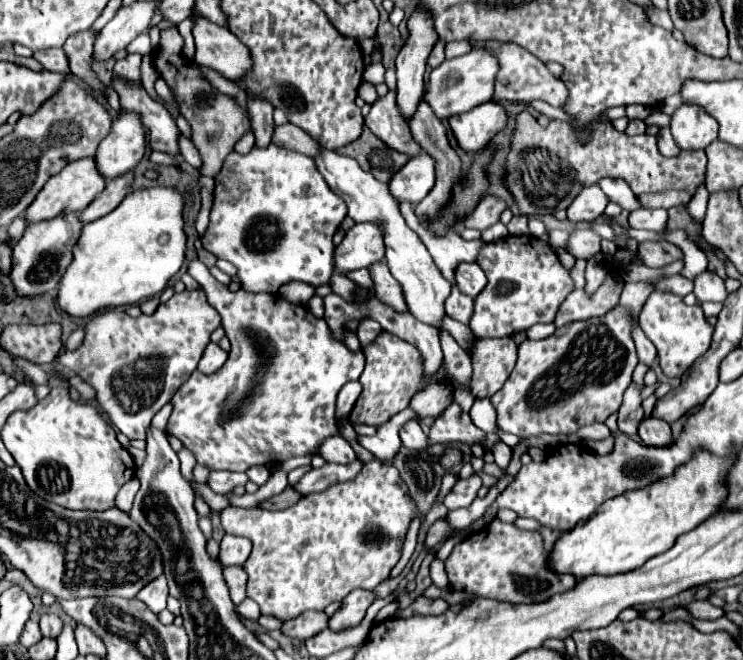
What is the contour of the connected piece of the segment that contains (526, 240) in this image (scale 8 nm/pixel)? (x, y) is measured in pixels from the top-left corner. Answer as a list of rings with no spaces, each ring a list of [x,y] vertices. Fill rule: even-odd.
[[[529,234],[485,244],[477,264],[489,280],[487,288],[475,298],[475,312],[469,322],[471,332],[479,338],[503,338],[539,322],[553,322],[559,304],[573,290],[573,280],[551,246]]]

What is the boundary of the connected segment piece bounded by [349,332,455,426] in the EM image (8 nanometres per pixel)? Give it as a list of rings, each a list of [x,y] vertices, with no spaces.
[[[381,332],[375,342],[365,346],[365,358],[367,366],[361,374],[359,382],[363,384],[363,392],[357,398],[353,410],[351,410],[351,424],[369,424],[369,426],[381,426],[397,412],[405,410],[411,402],[411,398],[425,390],[429,384],[455,384],[451,374],[445,372],[445,366],[441,366],[431,380],[423,380],[423,356],[419,356],[419,350],[413,344],[407,344],[405,340],[399,340],[395,334]]]

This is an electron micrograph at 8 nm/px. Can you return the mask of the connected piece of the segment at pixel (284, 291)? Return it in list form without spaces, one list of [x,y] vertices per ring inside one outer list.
[[[289,282],[287,286],[279,288],[279,294],[287,300],[299,302],[299,304],[307,304],[307,300],[315,294],[315,288],[303,284],[303,282]]]

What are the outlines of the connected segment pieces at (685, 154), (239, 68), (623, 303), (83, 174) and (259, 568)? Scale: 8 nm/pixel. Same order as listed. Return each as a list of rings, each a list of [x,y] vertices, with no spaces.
[[[521,112],[517,116],[517,130],[513,136],[513,148],[507,158],[507,186],[515,194],[521,214],[531,216],[531,214],[553,214],[557,210],[565,210],[571,206],[571,200],[575,196],[591,186],[597,184],[601,178],[623,178],[635,194],[645,194],[645,192],[665,192],[665,190],[689,190],[695,192],[695,188],[705,180],[707,168],[707,156],[704,150],[684,150],[675,158],[667,158],[659,152],[657,148],[657,138],[649,134],[641,136],[629,136],[625,132],[615,130],[611,122],[597,122],[595,130],[591,130],[591,140],[581,142],[577,132],[573,130],[571,124],[561,122],[561,120],[551,120],[547,128],[539,126],[539,122],[529,114]]]
[[[193,16],[193,38],[197,46],[195,62],[221,72],[237,84],[237,80],[251,68],[249,50],[229,28],[211,24],[205,16]]]
[[[661,278],[627,282],[623,286],[619,308],[613,308],[599,318],[565,324],[545,340],[527,338],[521,342],[513,374],[503,388],[491,396],[499,428],[519,438],[543,432],[573,434],[581,426],[605,422],[609,414],[617,412],[639,362],[631,332],[639,322],[639,312],[645,300],[659,280]]]
[[[81,158],[75,160],[73,164],[67,164],[59,174],[51,176],[47,180],[47,184],[43,186],[43,190],[37,194],[37,200],[25,210],[25,220],[27,222],[43,222],[43,220],[51,220],[55,216],[61,216],[63,212],[81,212],[85,210],[95,196],[105,188],[105,180],[103,176],[97,172],[95,168],[95,160],[93,158]]]
[[[373,458],[363,462],[363,472],[355,480],[335,484],[319,494],[307,494],[291,508],[249,510],[229,506],[221,512],[221,524],[227,534],[239,534],[253,542],[253,552],[243,564],[249,574],[247,596],[259,604],[263,614],[293,620],[307,610],[325,610],[327,604],[341,602],[355,588],[371,590],[389,578],[389,572],[401,558],[407,528],[417,516],[419,508],[415,508],[415,500],[411,500],[397,468]]]

